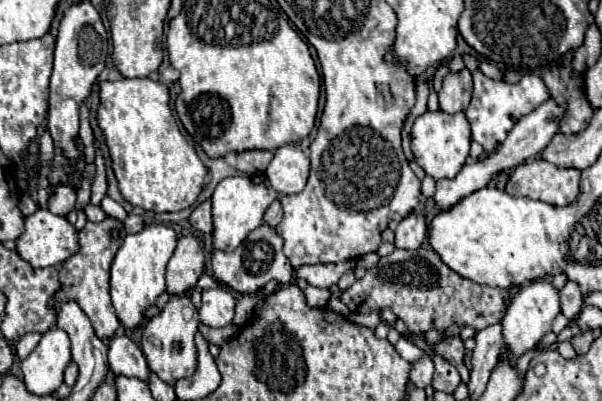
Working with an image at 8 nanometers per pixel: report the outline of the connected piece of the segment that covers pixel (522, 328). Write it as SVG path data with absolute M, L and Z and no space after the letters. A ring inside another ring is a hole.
M537 279L531 281L527 285L521 287L521 293L513 299L513 303L509 305L505 317L503 317L503 347L511 349L513 355L507 357L507 361L511 365L517 363L517 359L529 351L531 347L537 345L537 341L547 335L551 331L553 319L561 313L561 305L559 305L559 289L555 289L551 285L549 279Z

